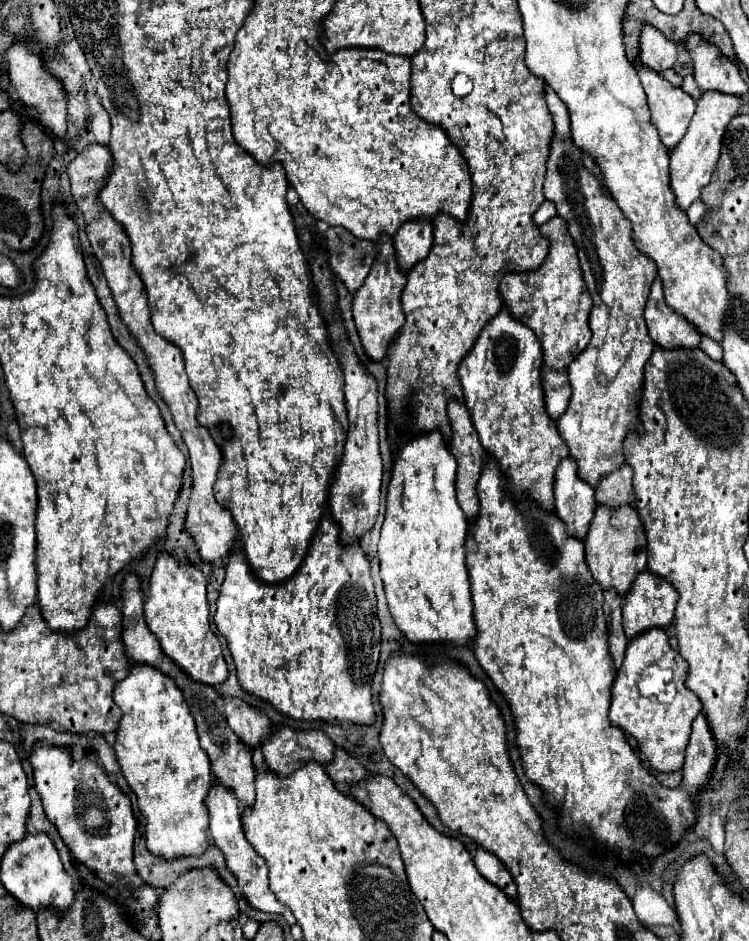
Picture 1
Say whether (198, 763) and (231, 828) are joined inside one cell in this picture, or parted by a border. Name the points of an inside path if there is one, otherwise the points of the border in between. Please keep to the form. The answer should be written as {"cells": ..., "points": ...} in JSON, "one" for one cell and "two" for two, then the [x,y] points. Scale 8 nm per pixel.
{"cells":"two","points":[[209,832],[209,814],[205,805],[205,799],[209,795],[215,780]]}

